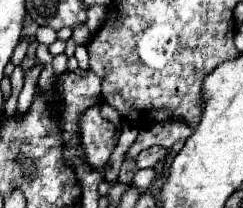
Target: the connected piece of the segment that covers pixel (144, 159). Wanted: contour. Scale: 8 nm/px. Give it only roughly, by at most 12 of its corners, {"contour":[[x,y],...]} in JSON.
{"contour":[[152,146],[138,154],[136,168],[154,168],[166,148]]}

